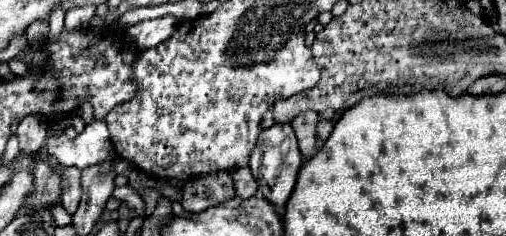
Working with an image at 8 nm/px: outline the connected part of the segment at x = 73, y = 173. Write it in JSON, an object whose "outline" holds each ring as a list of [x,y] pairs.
{"outline":[[[64,168],[64,174],[66,176],[64,176],[64,190],[61,196],[62,206],[66,208],[68,214],[74,214],[82,196],[81,170],[78,168]]]}

